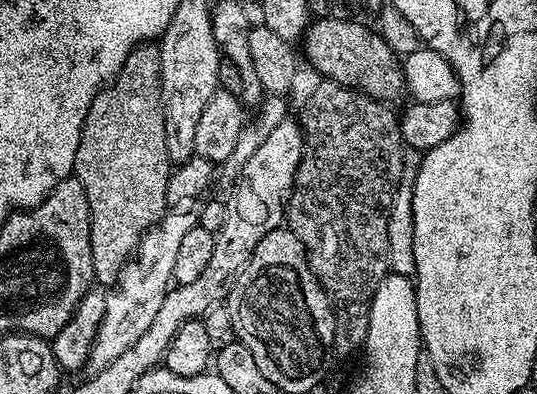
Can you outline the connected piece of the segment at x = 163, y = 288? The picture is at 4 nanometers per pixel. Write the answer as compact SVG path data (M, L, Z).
M190 210L167 211L162 221L146 231L138 244L138 251L122 267L117 284L109 289L104 318L90 351L88 368L91 373L100 372L116 362L116 358L120 358L120 354L124 354L124 350L128 350L128 346L132 346L132 342L136 342L136 338L140 338L140 334L144 334L148 326L152 326L152 321L160 310L160 302L164 302L174 279L176 253L180 242L184 239L184 234L188 234L188 230L196 227L195 213L186 211Z

